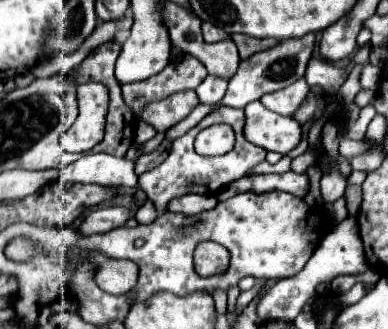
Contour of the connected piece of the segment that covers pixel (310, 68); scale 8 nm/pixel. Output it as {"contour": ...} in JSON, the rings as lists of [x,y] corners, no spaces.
{"contour":[[[312,58],[307,64],[305,79],[308,86],[310,88],[320,86],[324,90],[324,94],[336,94],[342,88],[342,84],[346,82],[346,78],[348,78],[346,68],[332,66],[332,64],[322,62],[318,58]]]}

